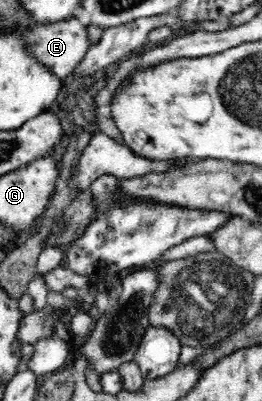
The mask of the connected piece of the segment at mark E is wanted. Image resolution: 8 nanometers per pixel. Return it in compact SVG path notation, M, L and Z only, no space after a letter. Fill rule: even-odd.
M72 17L58 21L58 23L44 23L38 25L34 29L30 29L26 33L22 33L24 47L27 53L31 55L44 69L47 69L52 75L62 79L68 73L74 71L77 63L80 63L90 46L88 34L86 34L86 26L82 25L79 20Z

